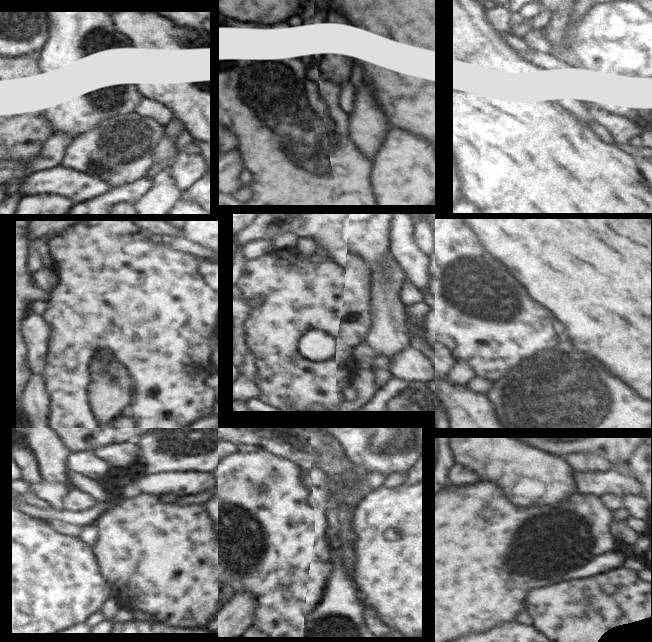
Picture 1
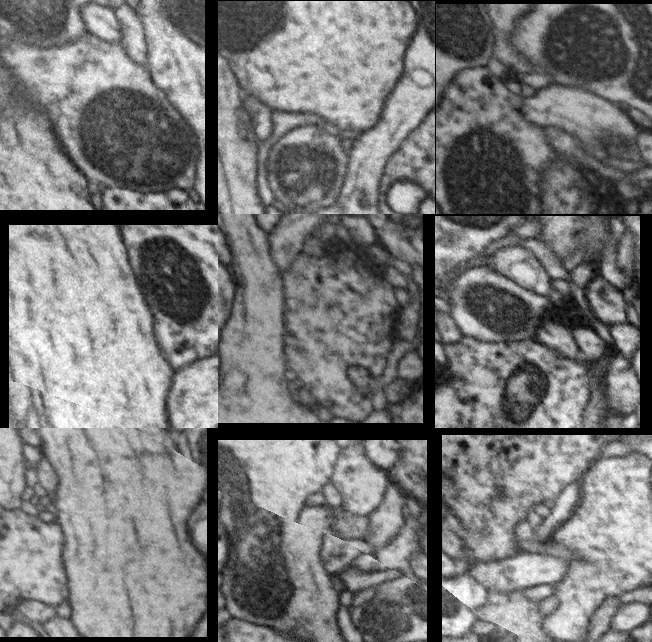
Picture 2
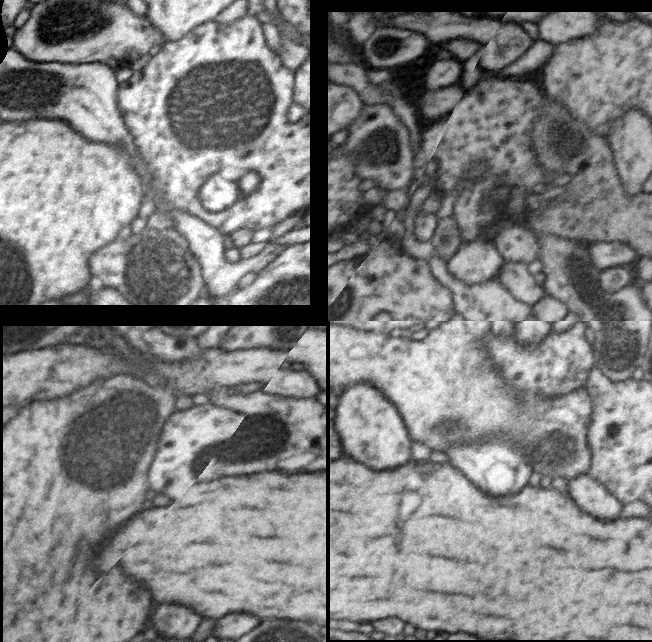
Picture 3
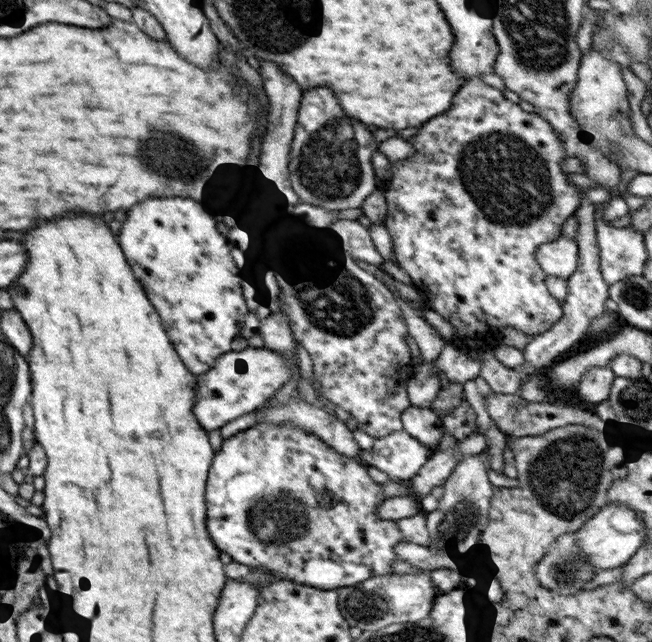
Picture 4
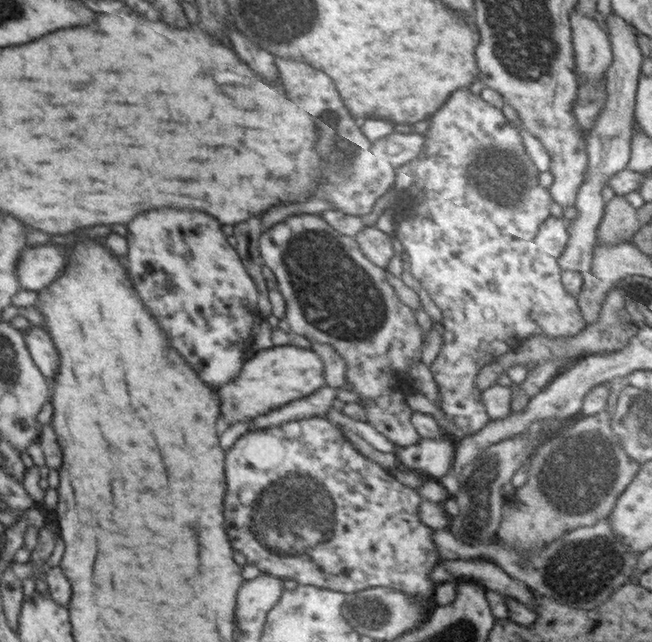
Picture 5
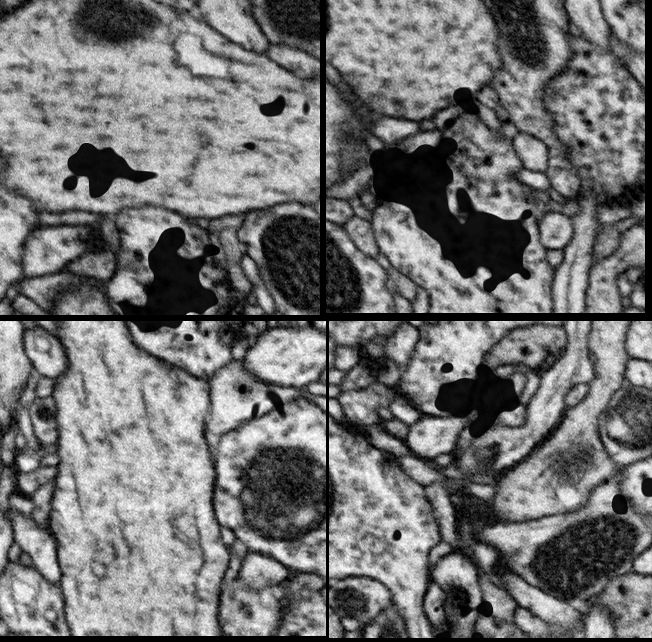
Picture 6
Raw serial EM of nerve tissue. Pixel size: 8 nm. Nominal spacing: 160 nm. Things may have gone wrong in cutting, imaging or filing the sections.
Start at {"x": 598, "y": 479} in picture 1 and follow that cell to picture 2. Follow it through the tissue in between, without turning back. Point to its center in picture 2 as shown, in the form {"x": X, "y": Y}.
{"x": 102, "y": 21}

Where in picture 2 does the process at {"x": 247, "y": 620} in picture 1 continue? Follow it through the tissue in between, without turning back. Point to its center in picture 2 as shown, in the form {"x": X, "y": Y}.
{"x": 586, "y": 115}

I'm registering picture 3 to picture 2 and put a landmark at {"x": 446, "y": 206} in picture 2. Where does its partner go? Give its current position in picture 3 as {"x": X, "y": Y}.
{"x": 235, "y": 155}

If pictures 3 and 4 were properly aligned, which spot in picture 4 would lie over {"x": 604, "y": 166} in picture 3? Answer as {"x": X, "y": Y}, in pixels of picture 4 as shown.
{"x": 556, "y": 530}

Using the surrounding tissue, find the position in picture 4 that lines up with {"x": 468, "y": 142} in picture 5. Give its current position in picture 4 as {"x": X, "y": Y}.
{"x": 479, "y": 148}

